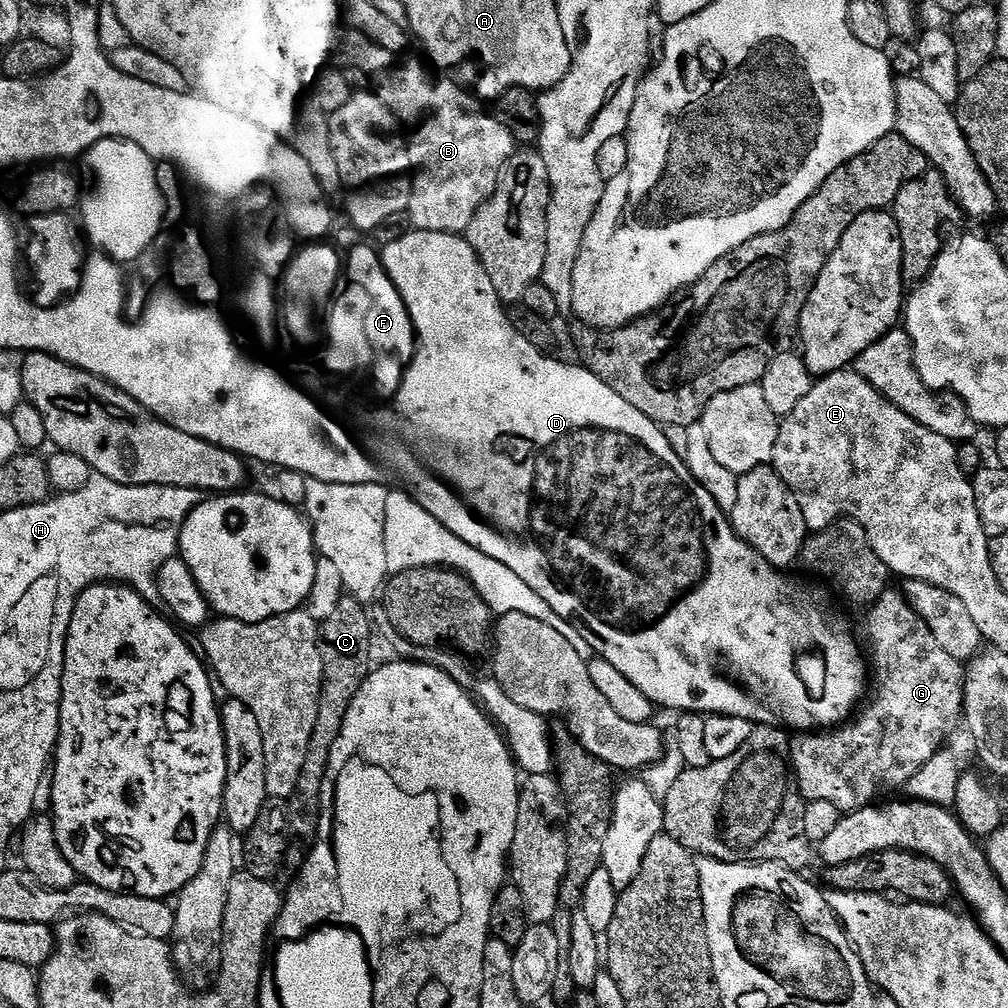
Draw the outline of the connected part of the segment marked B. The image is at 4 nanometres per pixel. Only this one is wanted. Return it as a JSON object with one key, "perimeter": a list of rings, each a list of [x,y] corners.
{"perimeter":[[[447,74],[440,76],[432,76],[432,124],[416,124],[416,120],[408,120],[403,127],[410,133],[410,151],[412,154],[412,162],[414,165],[414,179],[412,181],[412,197],[406,209],[406,216],[412,219],[411,227],[421,232],[454,232],[457,234],[467,233],[468,227],[474,222],[474,218],[484,204],[488,203],[493,196],[496,195],[501,187],[502,180],[500,175],[513,163],[514,157],[518,152],[518,141],[510,130],[506,130],[506,126],[502,126],[502,122],[496,120],[495,115],[491,111],[488,112],[484,108],[485,105],[471,91],[465,90]]]}

